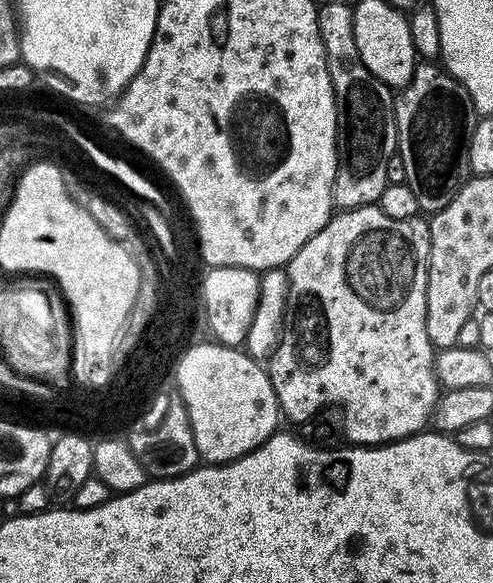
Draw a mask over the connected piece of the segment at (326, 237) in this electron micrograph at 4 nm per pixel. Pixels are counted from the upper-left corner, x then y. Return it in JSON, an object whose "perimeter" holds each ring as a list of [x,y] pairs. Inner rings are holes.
{"perimeter":[[[373,204],[363,206],[357,210],[346,210],[337,213],[329,220],[327,226],[322,227],[316,235],[310,240],[306,240],[306,244],[302,244],[302,248],[288,262],[286,273],[288,275],[288,308],[286,311],[286,325],[282,331],[279,347],[275,354],[267,359],[266,369],[268,378],[272,381],[272,387],[276,393],[276,399],[280,405],[281,415],[285,419],[288,418],[295,424],[301,424],[315,417],[321,410],[327,409],[329,406],[340,406],[345,414],[345,426],[342,429],[343,437],[354,446],[384,446],[388,442],[401,442],[403,438],[408,438],[411,434],[421,433],[431,423],[432,416],[436,412],[436,404],[440,401],[442,387],[439,380],[436,379],[436,356],[437,351],[434,349],[432,342],[426,336],[426,280],[428,279],[428,257],[430,256],[430,236],[428,235],[428,222],[423,217],[417,216],[410,220],[390,220],[390,216],[386,216],[386,212],[382,212],[379,205]]]}

